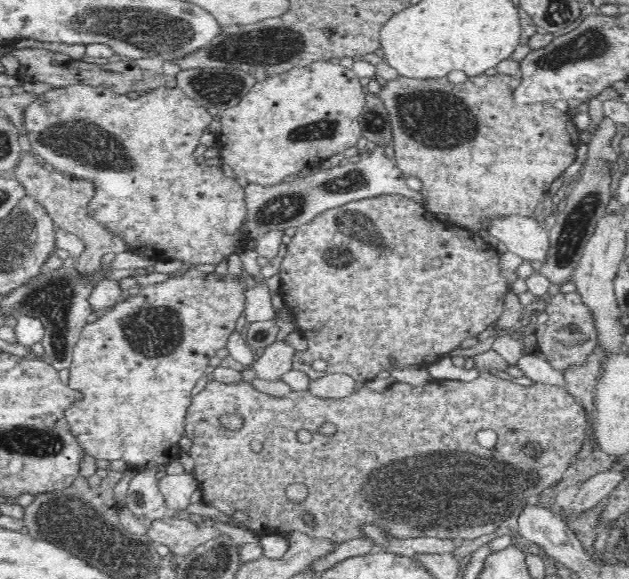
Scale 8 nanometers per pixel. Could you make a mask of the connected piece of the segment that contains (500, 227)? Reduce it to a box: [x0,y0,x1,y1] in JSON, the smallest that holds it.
[486,216,548,270]

